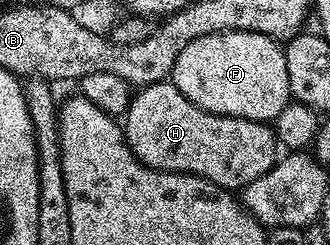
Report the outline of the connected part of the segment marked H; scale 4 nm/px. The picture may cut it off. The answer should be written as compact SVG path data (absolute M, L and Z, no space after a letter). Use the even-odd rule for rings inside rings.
M170 81L138 88L121 126L131 152L146 167L196 175L228 189L242 189L264 175L275 166L281 151L274 126L209 113L189 101Z

